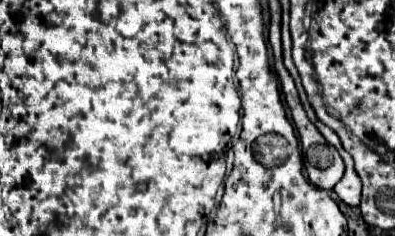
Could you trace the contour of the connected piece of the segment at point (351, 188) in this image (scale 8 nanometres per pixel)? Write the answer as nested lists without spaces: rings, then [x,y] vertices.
[[[340,149],[340,153],[342,153],[342,157],[344,157],[346,171],[344,171],[344,177],[336,183],[334,191],[336,191],[336,195],[338,195],[344,203],[348,203],[348,205],[360,205],[360,179],[358,179],[358,175],[356,175],[356,171],[354,171],[354,165],[352,165],[350,155],[348,155],[344,149]]]

